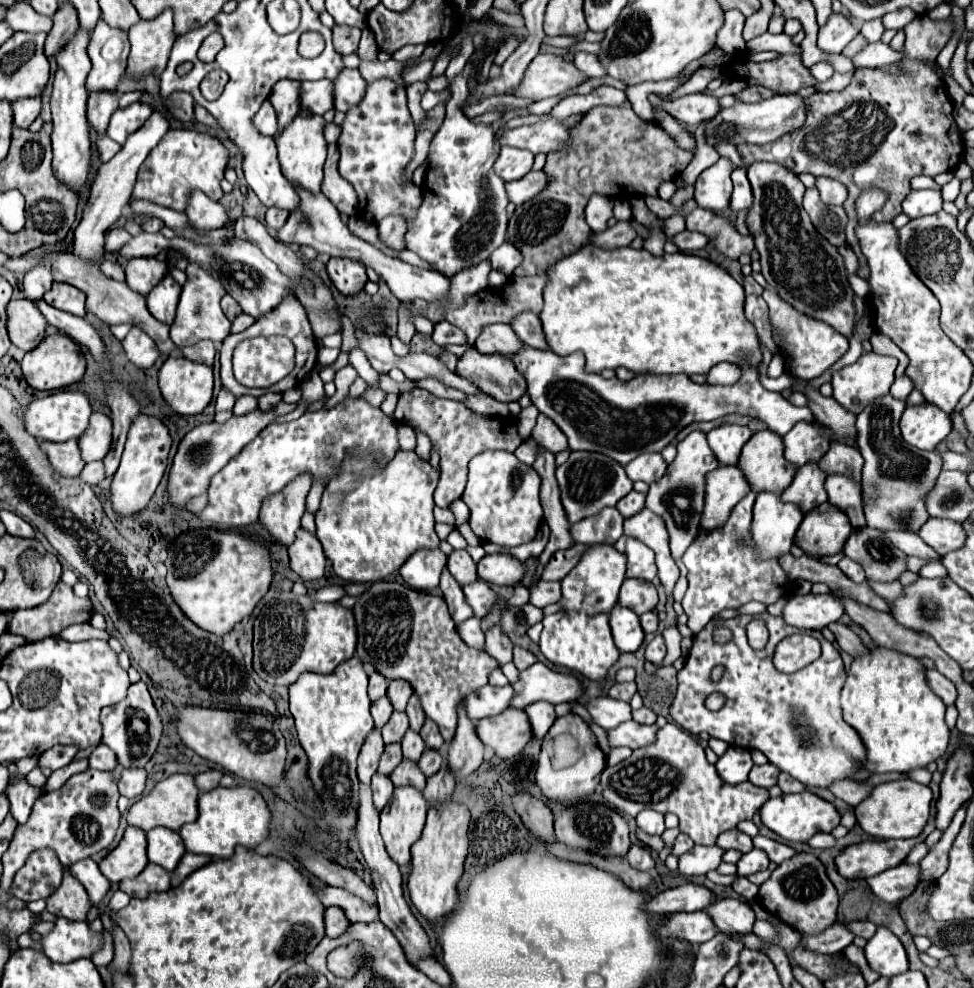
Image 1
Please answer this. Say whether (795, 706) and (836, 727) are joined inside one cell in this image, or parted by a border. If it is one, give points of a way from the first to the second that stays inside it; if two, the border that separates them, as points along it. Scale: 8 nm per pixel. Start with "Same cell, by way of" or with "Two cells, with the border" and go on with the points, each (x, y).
Same cell, by way of (815, 708)

